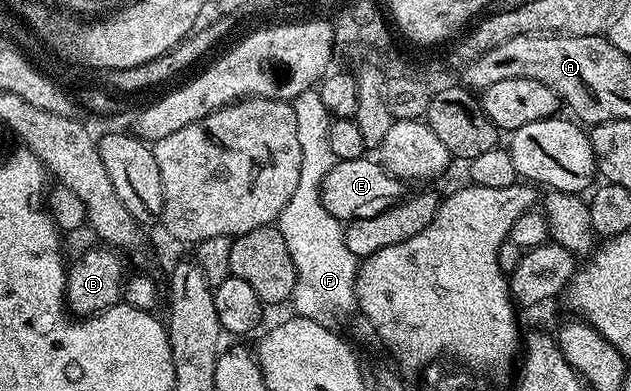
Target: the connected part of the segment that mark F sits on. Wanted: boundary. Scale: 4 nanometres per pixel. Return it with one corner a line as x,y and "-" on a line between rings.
317,88
300,92
292,100
296,112
296,137
300,140
300,184
296,184
296,192
292,192
292,200
284,204
276,223
280,236
284,236
284,244
288,244
288,256
292,256
292,264
298,273
298,283
292,295
293,313
300,318
311,318
323,324
335,324
351,309
355,309
354,281
358,275
360,260
344,244
344,226
336,216
328,212
322,203
322,181
324,176
334,167
336,159
332,156
332,147
328,132
332,121
330,113
324,108

